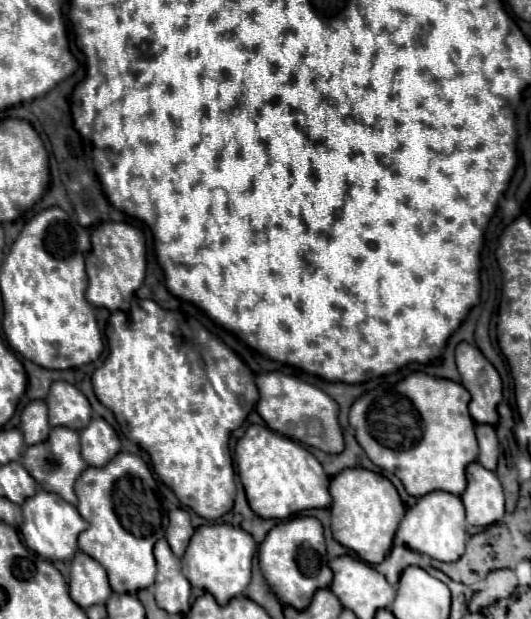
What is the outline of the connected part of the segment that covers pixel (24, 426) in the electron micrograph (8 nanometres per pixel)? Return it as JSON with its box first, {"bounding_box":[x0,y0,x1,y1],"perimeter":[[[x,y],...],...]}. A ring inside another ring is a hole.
{"bounding_box":[20,400,50,444],"perimeter":[[[34,400],[30,402],[20,416],[20,430],[24,434],[24,442],[28,444],[38,444],[40,440],[46,440],[50,434],[50,424],[48,424],[48,408],[46,402]]]}

